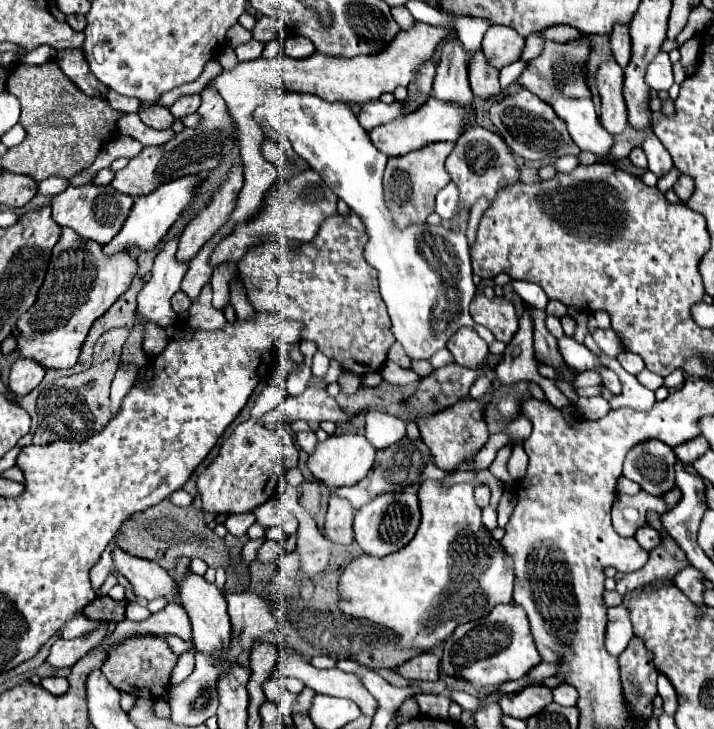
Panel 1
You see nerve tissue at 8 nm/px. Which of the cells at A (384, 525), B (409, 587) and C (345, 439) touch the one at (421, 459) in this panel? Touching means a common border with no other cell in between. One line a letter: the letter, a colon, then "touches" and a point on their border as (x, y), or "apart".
A: touches (386, 491)
B: touches (426, 479)
C: touches (363, 476)

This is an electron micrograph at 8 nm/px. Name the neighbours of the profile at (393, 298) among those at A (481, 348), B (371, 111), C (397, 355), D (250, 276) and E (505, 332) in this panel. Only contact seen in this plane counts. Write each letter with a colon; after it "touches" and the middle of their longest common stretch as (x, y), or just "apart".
A: touches (472, 328)
B: touches (360, 125)
C: touches (404, 350)
D: touches (376, 272)
E: touches (478, 323)

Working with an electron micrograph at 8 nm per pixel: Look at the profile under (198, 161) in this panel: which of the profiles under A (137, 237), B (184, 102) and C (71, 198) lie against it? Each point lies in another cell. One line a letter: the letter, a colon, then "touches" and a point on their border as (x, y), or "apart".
A: touches (167, 182)
B: touches (200, 103)
C: touches (121, 192)

